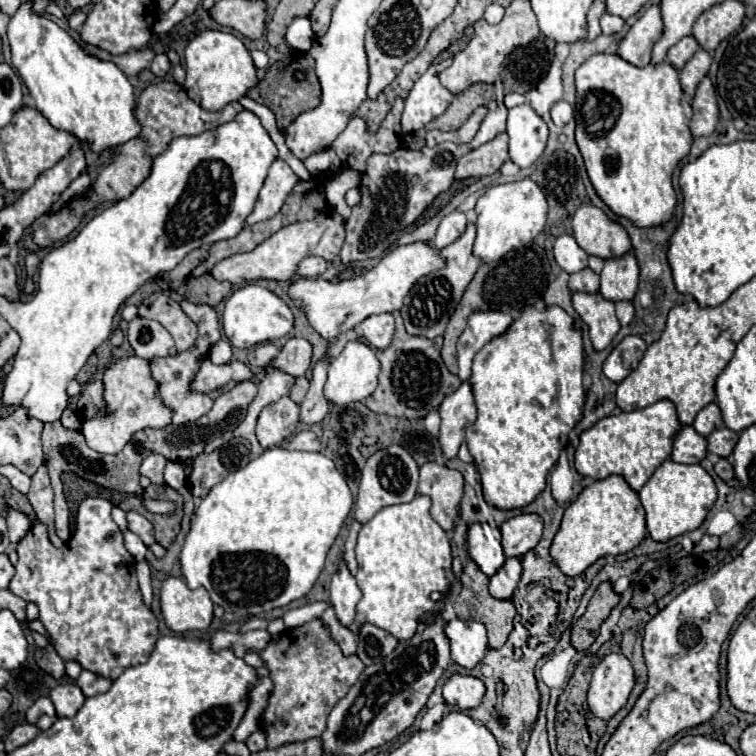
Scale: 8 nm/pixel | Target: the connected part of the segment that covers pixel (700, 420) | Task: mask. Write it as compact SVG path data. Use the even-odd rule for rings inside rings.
M711 402L709 406L705 406L693 422L693 428L701 434L701 436L709 436L713 430L723 428L723 420L721 420L721 410L715 402Z

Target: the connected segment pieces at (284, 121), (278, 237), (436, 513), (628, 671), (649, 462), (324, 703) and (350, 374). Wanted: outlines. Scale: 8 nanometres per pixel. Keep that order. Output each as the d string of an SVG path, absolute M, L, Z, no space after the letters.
M297 52L297 54L287 56L285 60L275 62L267 70L265 78L259 80L259 84L247 92L247 96L259 104L269 106L277 118L279 130L285 130L297 118L297 114L311 110L321 102L321 86L315 74L315 60L307 52Z
M327 210L313 220L295 222L295 224L281 228L271 238L267 238L263 244L259 244L253 252L233 254L217 262L211 274L215 280L227 280L233 286L243 286L259 278L291 280L295 276L295 266L307 256L323 256L327 262L333 262L339 256L343 238L345 238L345 220L335 210Z
M437 462L423 464L419 478L419 494L427 494L431 498L433 520L449 532L459 516L459 502L463 496L461 472L441 466Z
M607 654L593 670L587 692L589 710L601 720L609 720L625 706L633 684L631 662L623 654Z
M669 400L655 402L647 408L621 412L617 416L605 416L595 426L585 430L579 438L575 452L575 470L583 478L603 480L607 476L621 476L625 482L639 492L649 476L671 456L675 434L681 430L675 406Z
M319 618L299 628L285 630L279 640L269 642L263 650L249 652L257 652L261 656L269 670L269 678L273 680L267 708L261 714L261 724L267 724L261 726L261 730L267 736L269 750L321 736L329 712L349 692L365 668L357 656L345 656L341 652L329 628Z
M353 340L329 364L329 378L323 394L329 402L347 406L353 400L365 400L377 388L379 360L373 350L359 340Z

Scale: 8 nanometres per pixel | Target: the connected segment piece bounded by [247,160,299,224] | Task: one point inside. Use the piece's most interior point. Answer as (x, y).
(280, 181)

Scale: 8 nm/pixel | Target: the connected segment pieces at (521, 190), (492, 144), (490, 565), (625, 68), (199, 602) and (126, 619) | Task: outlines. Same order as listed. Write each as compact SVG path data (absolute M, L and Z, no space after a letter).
M531 178L517 182L497 184L487 188L487 192L477 200L477 238L473 254L483 262L493 262L505 256L509 250L531 244L531 240L545 228L547 222L547 198L543 190Z
M499 134L493 140L481 144L479 148L467 152L455 170L455 178L483 178L501 168L501 164L509 158L509 138L507 134Z
M475 522L467 530L467 540L469 540L469 554L475 560L475 564L487 576L493 576L505 562L499 530L491 528L487 522Z
M595 54L575 72L575 140L583 154L587 174L601 200L617 214L629 218L635 226L659 226L671 218L677 198L671 184L679 160L689 154L693 136L689 132L691 104L679 86L679 72L669 62L637 68L619 54Z
M167 578L161 586L161 614L169 630L183 634L207 630L213 620L213 602L205 588L191 590L183 578Z
M85 498L79 504L75 534L63 548L55 548L51 544L47 526L37 520L27 536L17 544L19 562L15 564L17 572L9 584L9 590L23 600L35 602L39 606L39 620L51 634L55 650L63 660L75 660L85 670L115 680L123 670L147 662L159 638L159 630L153 612L137 594L133 596L133 586L137 586L133 578L135 562L123 546L123 534L119 526L111 520L111 508L113 504L109 500Z

